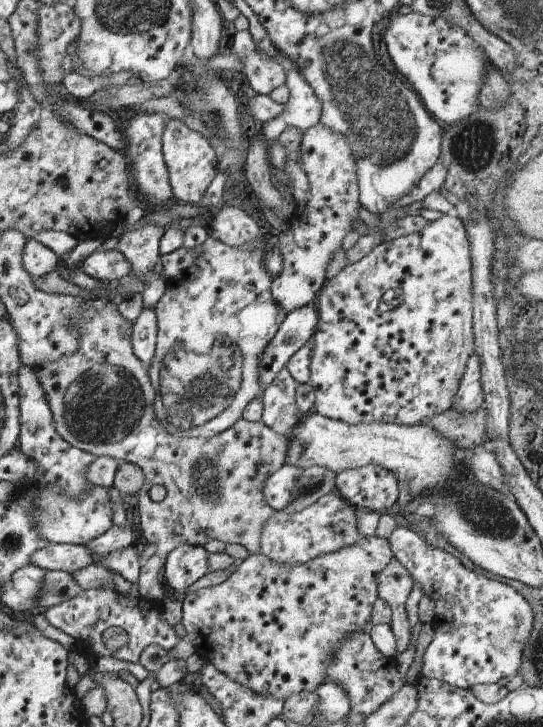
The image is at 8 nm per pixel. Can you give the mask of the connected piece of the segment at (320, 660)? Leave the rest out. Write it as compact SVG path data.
M364 535L360 541L333 553L321 554L312 561L300 563L279 563L261 552L250 555L230 577L219 585L199 589L187 594L183 600L183 617L181 623L187 630L185 640L193 643L195 652L205 663L214 663L226 676L230 677L242 686L261 695L270 695L275 699L285 701L295 694L314 693L315 690L326 682L329 674L329 662L335 658L341 644L355 631L371 630L373 618L372 604L379 594L376 594L376 586L380 586L380 574L393 560L389 540L377 535Z

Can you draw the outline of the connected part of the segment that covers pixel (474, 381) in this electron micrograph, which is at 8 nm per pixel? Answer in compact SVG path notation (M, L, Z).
M474 355L469 358L469 364L466 365L466 372L462 377L451 408L455 408L460 413L469 413L484 406L484 402L484 389L481 385L481 362L478 356Z

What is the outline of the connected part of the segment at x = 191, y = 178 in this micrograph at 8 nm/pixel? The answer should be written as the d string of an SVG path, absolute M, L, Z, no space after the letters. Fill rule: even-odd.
M166 117L161 149L174 201L200 204L206 189L217 174L217 158L211 140L205 134L190 129L182 119Z

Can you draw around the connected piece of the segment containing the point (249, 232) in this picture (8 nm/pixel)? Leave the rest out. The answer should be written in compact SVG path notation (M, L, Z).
M221 204L213 213L210 237L234 248L248 244L259 245L262 242L256 220L241 207Z

